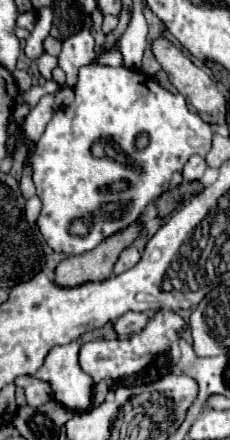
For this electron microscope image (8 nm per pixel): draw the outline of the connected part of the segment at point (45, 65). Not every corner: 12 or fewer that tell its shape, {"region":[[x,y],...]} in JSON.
{"region":[[48,53],[38,59],[38,71],[50,81],[50,71],[58,65],[58,59]]}

